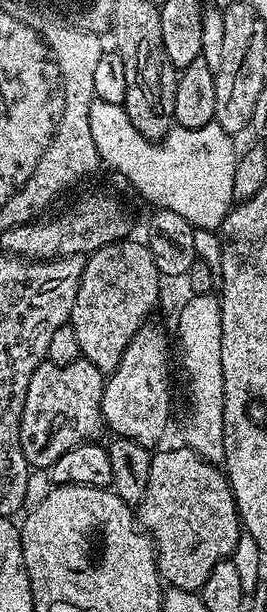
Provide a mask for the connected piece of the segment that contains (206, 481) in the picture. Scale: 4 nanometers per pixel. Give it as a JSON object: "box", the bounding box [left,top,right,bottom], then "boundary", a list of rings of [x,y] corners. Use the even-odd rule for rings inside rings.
{"box":[137,444,241,592],"boundary":[[[179,444],[176,450],[163,449],[152,453],[149,488],[145,488],[145,500],[138,504],[137,521],[155,544],[160,579],[168,587],[199,592],[205,580],[209,580],[209,572],[213,572],[219,562],[230,559],[237,548],[241,533],[239,509],[226,473],[216,463],[205,460],[185,444]]]}

